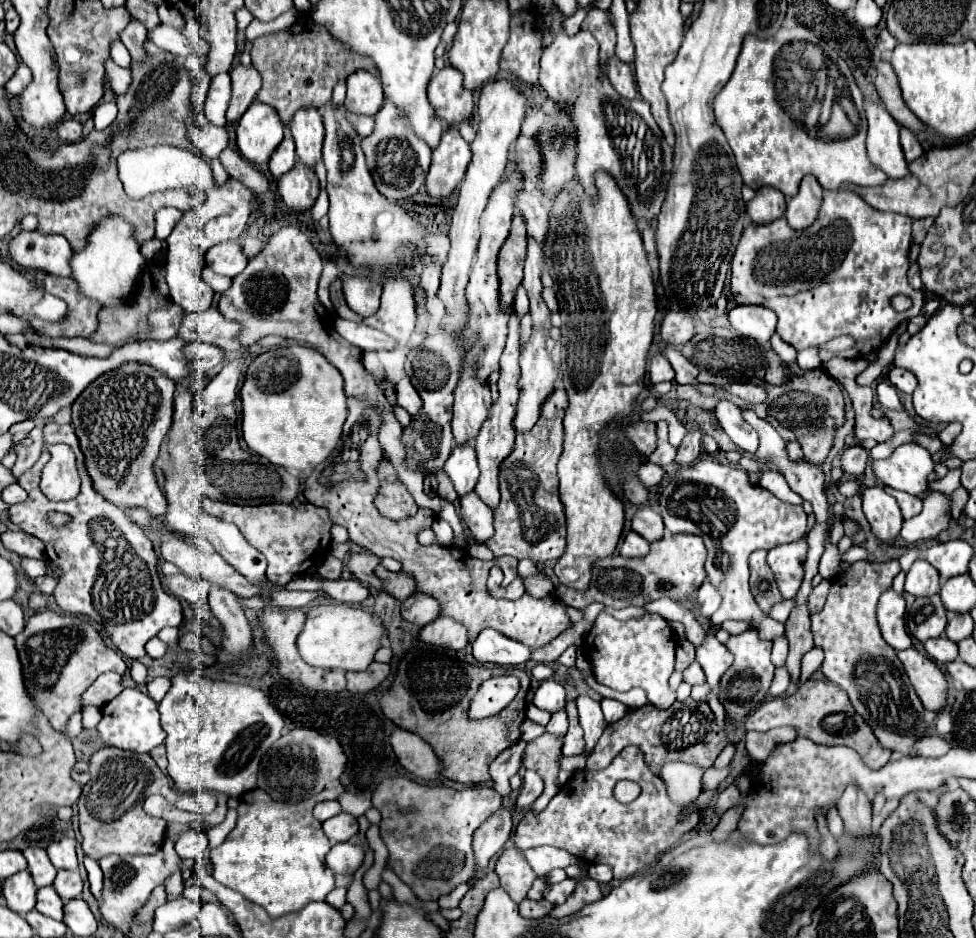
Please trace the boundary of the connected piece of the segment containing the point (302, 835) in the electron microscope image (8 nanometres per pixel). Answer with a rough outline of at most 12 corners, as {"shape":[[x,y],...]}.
{"shape":[[243,794],[209,852],[213,878],[273,918],[335,888],[313,818],[295,804]]}

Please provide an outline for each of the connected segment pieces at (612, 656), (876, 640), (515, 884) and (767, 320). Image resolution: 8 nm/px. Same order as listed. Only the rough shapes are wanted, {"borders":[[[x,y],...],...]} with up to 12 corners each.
{"borders":[[[599,614],[587,650],[599,684],[675,702],[673,630],[661,616]],[[899,560],[853,562],[811,616],[823,676],[913,756],[925,708],[877,624]],[[509,846],[495,868],[501,888],[513,902],[527,898],[537,878],[521,856]],[[735,306],[729,322],[741,336],[763,344],[777,316],[763,306]]]}

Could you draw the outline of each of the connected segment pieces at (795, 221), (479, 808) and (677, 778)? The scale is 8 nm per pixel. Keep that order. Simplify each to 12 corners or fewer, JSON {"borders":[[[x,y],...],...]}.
{"borders":[[[807,174],[785,218],[793,230],[809,228],[819,214],[823,188]],[[383,780],[387,868],[439,900],[475,876],[493,788]],[[669,762],[661,770],[673,804],[687,806],[701,792],[703,768]]]}

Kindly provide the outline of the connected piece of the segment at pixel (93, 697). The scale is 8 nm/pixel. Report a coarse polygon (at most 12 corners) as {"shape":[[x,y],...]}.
{"shape":[[105,672],[83,694],[85,706],[111,702],[123,690],[117,672]]}

